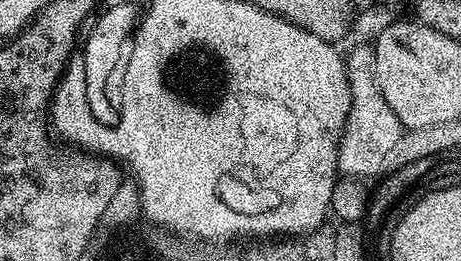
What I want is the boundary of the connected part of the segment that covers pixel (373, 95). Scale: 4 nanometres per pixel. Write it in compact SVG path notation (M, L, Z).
M372 46L355 48L345 60L348 69L346 82L351 85L352 101L337 147L337 168L340 174L348 178L369 181L372 175L380 176L385 171L387 152L399 142L403 128L399 117L391 113L391 105L383 101L383 93L379 93Z

